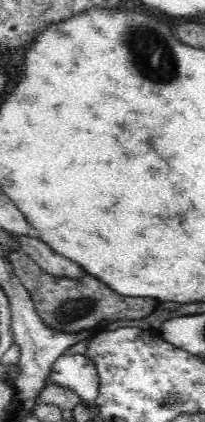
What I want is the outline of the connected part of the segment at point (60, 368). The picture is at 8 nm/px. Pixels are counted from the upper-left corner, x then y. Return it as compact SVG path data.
M86 354L59 356L51 367L48 383L72 390L83 404L96 404L100 380L95 363Z

